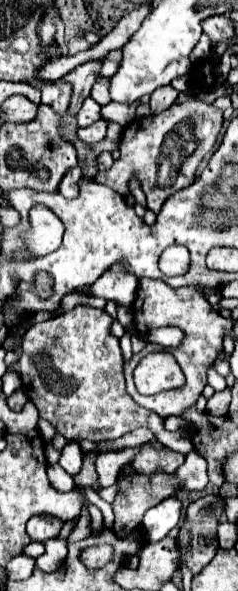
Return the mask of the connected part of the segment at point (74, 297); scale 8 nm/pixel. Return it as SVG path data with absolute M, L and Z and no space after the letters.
M70 291L70 293L66 293L66 295L62 297L58 309L60 309L60 311L68 311L68 309L72 309L72 307L76 307L76 305L88 305L88 307L100 307L100 309L102 309L102 307L106 305L106 299L88 295L88 293L84 293L84 291Z

